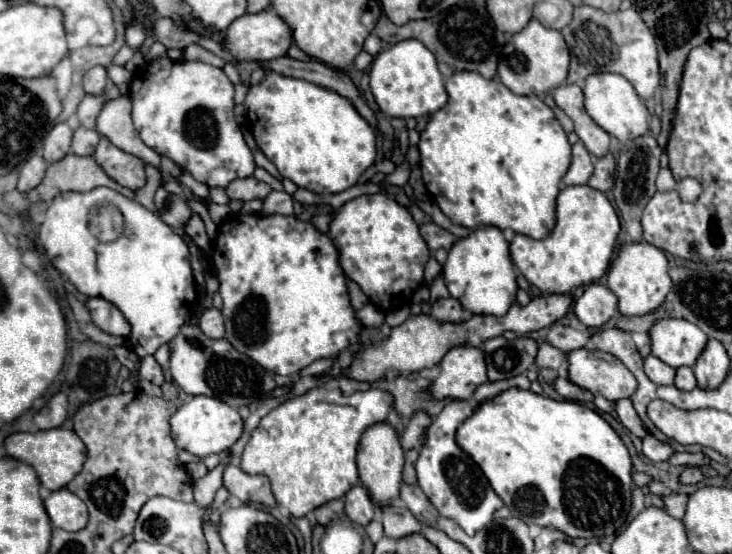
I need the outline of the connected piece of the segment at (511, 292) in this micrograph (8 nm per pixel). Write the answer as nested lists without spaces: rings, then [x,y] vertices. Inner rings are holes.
[[[485,226],[473,230],[467,238],[459,238],[449,250],[447,262],[443,266],[443,276],[449,294],[473,314],[503,316],[509,310],[509,304],[515,300],[517,282],[509,258],[509,244],[505,242],[499,228]]]

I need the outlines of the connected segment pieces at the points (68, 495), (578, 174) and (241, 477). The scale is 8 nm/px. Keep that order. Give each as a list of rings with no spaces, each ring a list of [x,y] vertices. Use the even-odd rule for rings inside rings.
[[[67,488],[51,492],[51,496],[45,500],[45,510],[51,518],[53,528],[77,532],[87,524],[85,502]]]
[[[577,142],[573,144],[573,158],[571,158],[571,166],[567,170],[567,174],[563,176],[563,184],[571,186],[571,184],[587,184],[589,176],[593,174],[593,158],[587,152],[587,148]]]
[[[229,464],[223,472],[223,486],[227,492],[241,502],[255,502],[263,506],[275,506],[275,498],[267,476],[251,476],[243,472],[237,464]]]

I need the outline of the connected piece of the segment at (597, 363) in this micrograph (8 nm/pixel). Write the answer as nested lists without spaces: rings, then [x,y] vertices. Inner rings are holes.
[[[579,348],[567,354],[567,362],[567,374],[573,384],[593,394],[601,394],[611,402],[629,398],[637,388],[637,380],[629,368],[607,352]]]

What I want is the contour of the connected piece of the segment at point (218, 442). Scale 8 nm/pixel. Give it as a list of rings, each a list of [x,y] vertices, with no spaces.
[[[193,396],[189,402],[179,406],[177,412],[171,416],[171,436],[177,448],[187,450],[189,454],[195,454],[199,458],[229,450],[237,442],[241,432],[243,432],[243,418],[239,416],[239,412],[229,404],[211,396]]]

